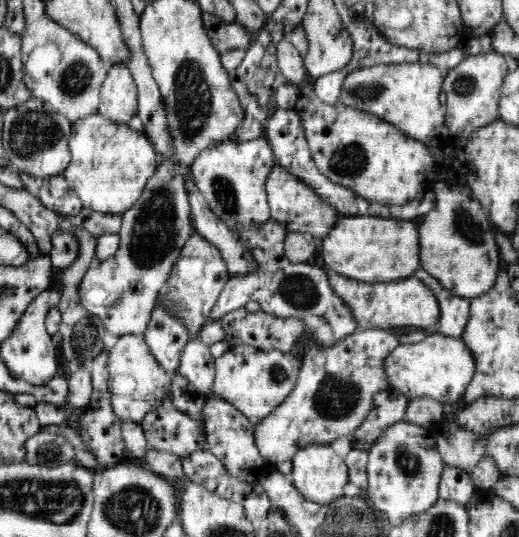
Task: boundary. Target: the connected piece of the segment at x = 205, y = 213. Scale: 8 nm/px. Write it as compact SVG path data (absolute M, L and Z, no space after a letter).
M187 175L186 186L193 213L194 230L220 250L229 277L245 277L257 273L259 263L255 255L208 207L208 202L200 194L191 175Z

